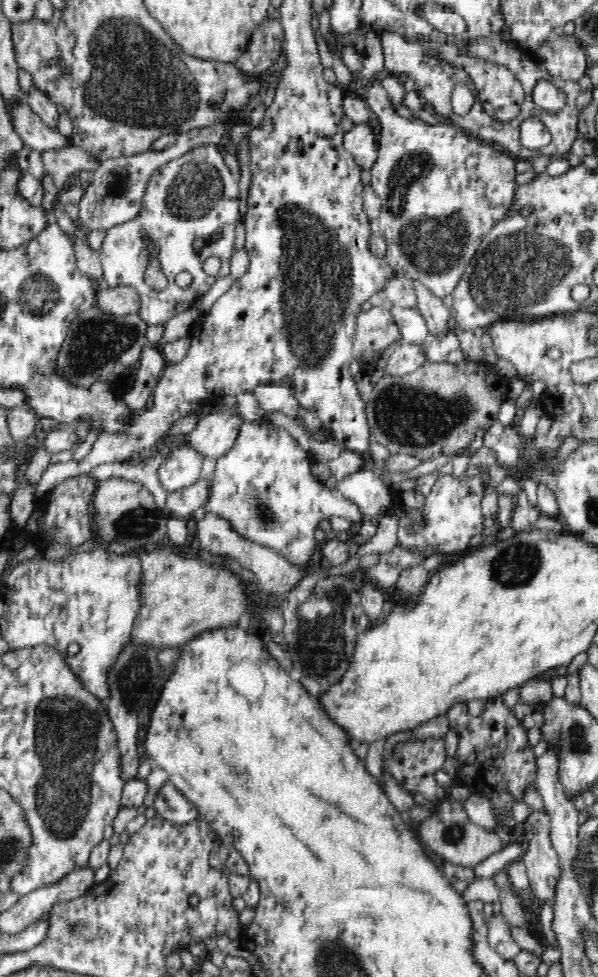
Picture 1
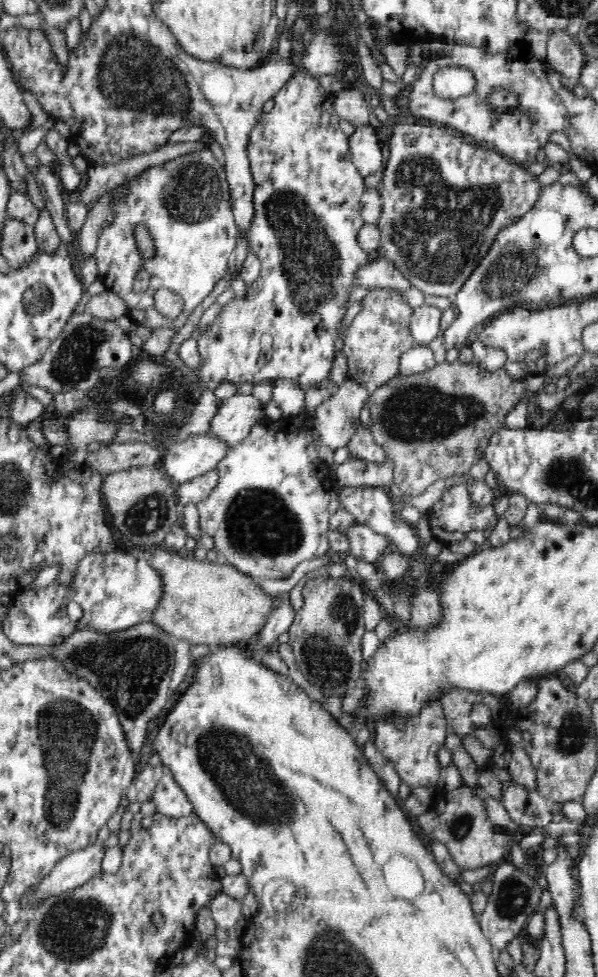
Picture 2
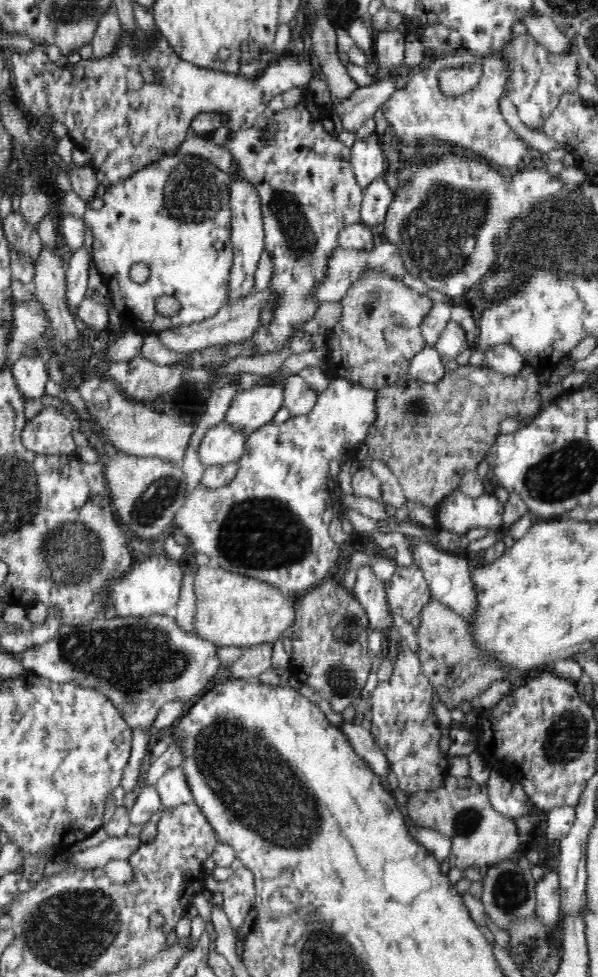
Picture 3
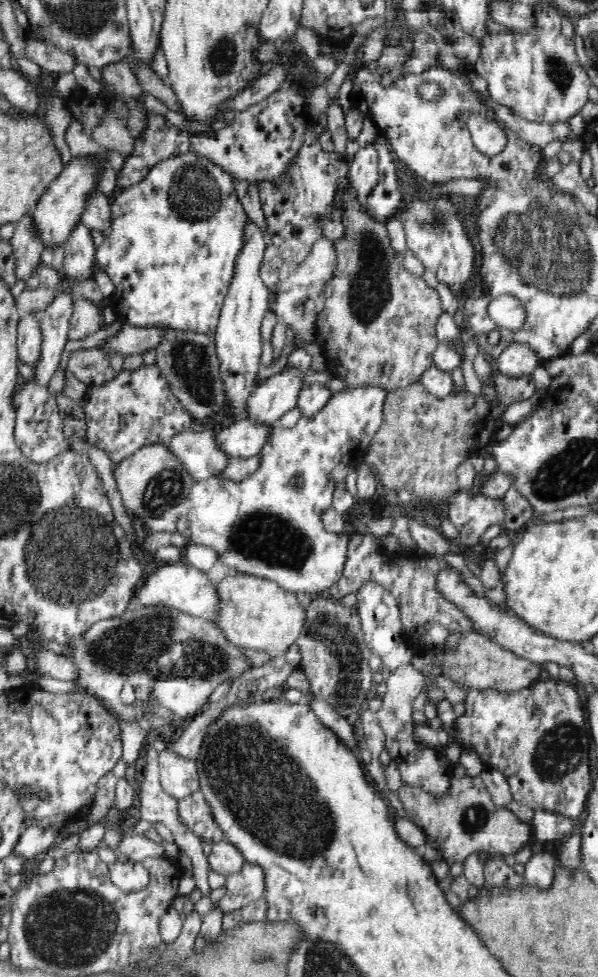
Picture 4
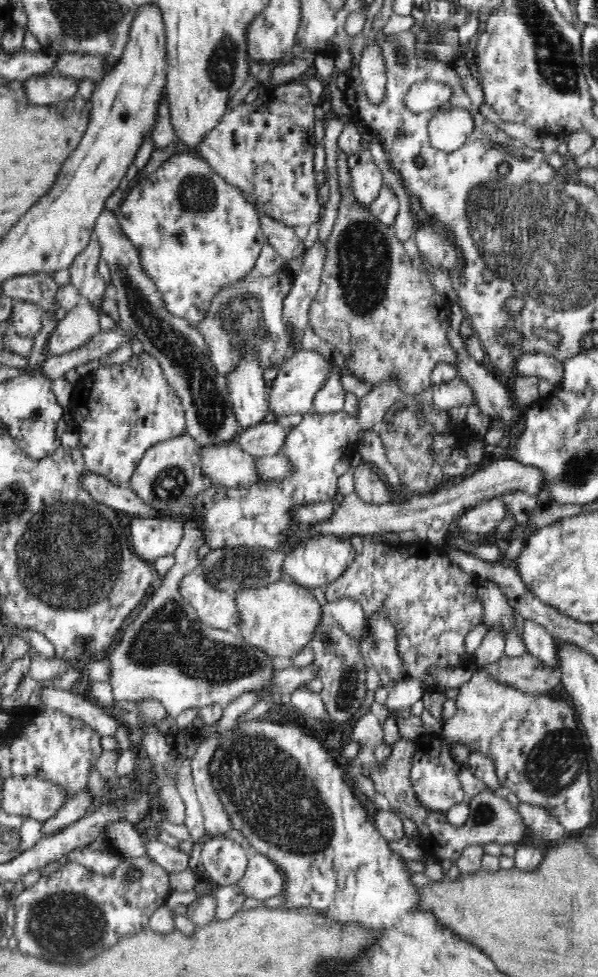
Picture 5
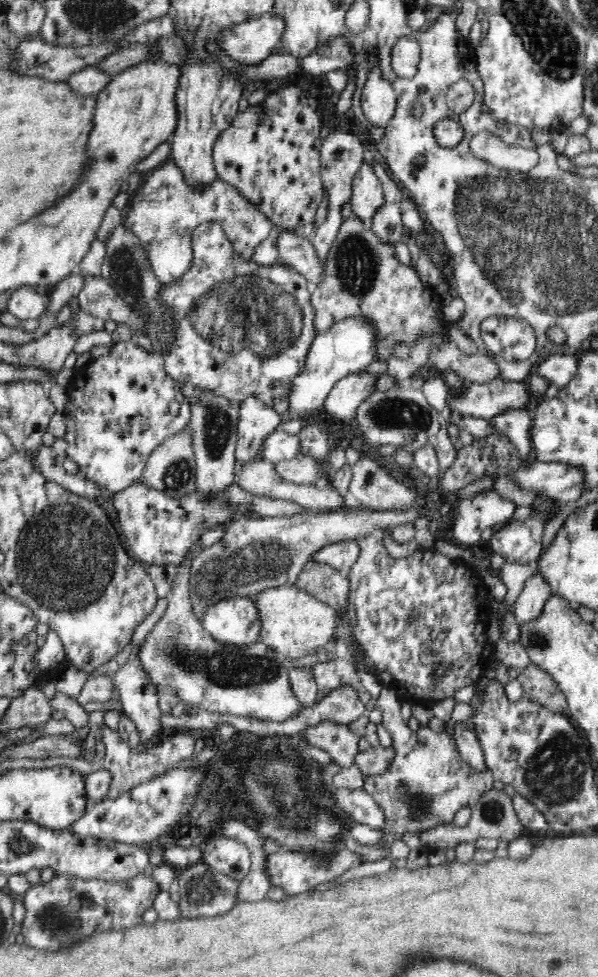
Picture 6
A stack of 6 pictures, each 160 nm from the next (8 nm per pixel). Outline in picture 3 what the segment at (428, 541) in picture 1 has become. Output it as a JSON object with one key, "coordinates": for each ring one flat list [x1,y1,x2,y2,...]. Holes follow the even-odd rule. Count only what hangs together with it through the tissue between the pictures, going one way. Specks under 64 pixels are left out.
{"coordinates":[[459,489,452,490,434,507,435,528,465,536,473,528,504,528,503,504,494,493,470,498]]}

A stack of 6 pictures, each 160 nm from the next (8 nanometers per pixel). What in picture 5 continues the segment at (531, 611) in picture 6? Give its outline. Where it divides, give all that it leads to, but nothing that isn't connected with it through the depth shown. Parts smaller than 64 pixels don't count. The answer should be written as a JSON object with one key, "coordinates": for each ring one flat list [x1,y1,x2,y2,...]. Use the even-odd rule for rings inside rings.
{"coordinates":[[531,620,524,621,522,635,527,652,543,660,552,671,558,672,558,648,552,636]]}

